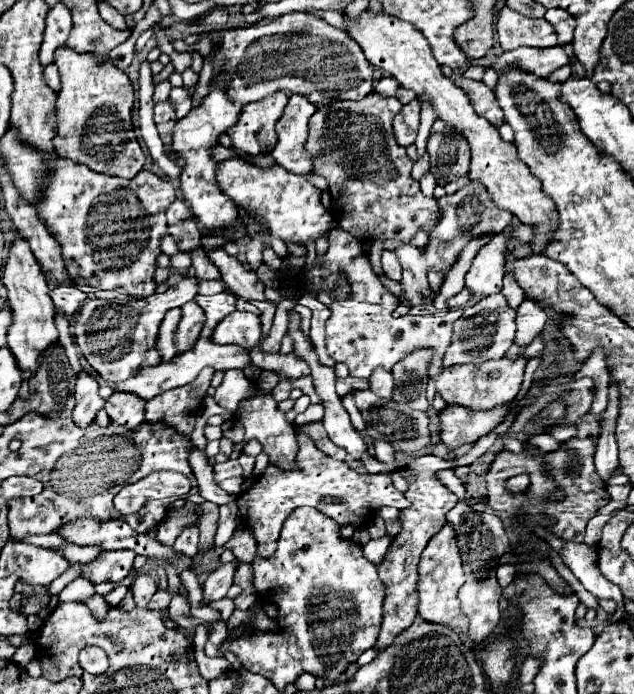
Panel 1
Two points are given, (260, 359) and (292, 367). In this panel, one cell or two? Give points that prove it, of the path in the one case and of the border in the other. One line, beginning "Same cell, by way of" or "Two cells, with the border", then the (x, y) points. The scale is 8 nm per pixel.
Same cell, by way of (260, 363)

